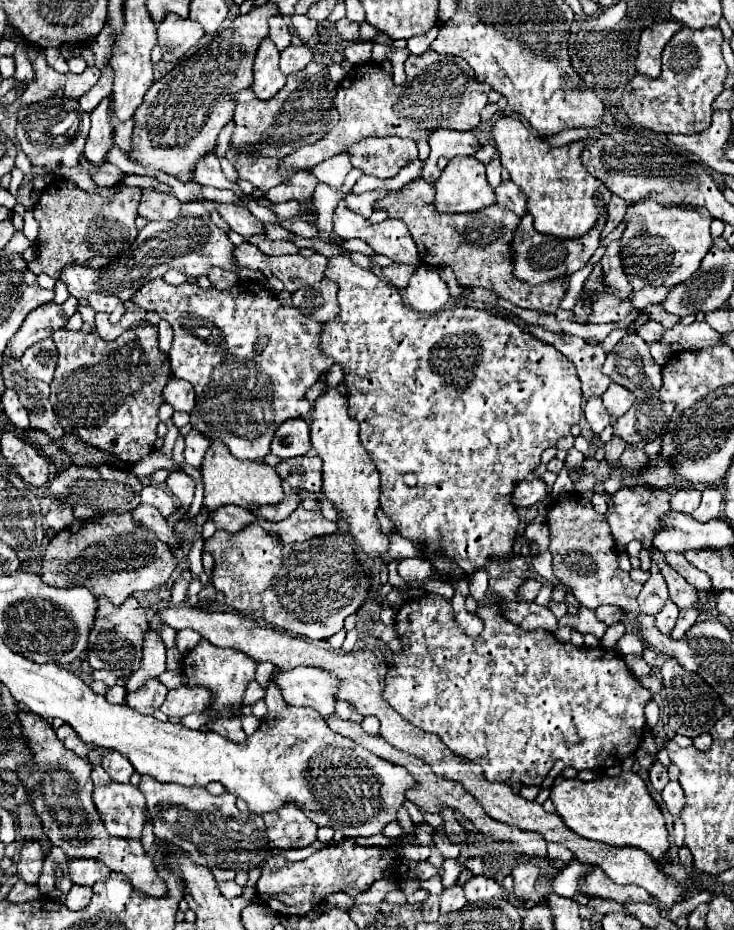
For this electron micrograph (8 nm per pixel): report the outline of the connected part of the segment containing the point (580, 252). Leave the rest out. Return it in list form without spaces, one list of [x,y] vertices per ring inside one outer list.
[[[526,214],[514,234],[514,240],[512,240],[514,276],[518,276],[518,280],[522,280],[526,284],[546,284],[548,280],[574,274],[592,258],[592,254],[596,252],[596,248],[600,244],[600,234],[606,224],[606,218],[600,216],[600,220],[594,224],[594,228],[588,234],[584,234],[580,238],[572,238],[572,240],[540,234],[534,230],[532,222],[534,222],[534,218],[530,214]]]

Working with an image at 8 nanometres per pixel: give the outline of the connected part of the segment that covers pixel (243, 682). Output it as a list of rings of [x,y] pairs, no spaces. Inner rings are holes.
[[[200,640],[198,646],[194,650],[190,650],[184,658],[182,658],[182,672],[188,678],[188,686],[204,686],[212,692],[212,708],[216,710],[216,714],[212,716],[212,720],[218,718],[230,718],[230,714],[226,714],[226,706],[242,706],[242,696],[244,690],[248,686],[248,682],[254,680],[254,672],[256,672],[256,660],[240,650],[228,650],[228,648],[218,648],[212,646],[208,640]]]

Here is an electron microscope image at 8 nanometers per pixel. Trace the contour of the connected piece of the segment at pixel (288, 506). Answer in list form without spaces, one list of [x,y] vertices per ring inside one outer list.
[[[292,494],[292,496],[286,496],[286,498],[284,498],[282,502],[278,502],[278,504],[260,506],[260,508],[252,510],[252,514],[258,516],[258,518],[264,518],[264,520],[268,520],[268,522],[280,522],[280,520],[288,518],[288,516],[298,508],[298,504],[300,504],[300,498],[298,498],[296,494]]]

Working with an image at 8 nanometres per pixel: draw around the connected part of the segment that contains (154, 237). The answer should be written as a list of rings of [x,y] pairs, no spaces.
[[[190,202],[190,204],[182,206],[180,216],[176,220],[148,222],[138,232],[136,244],[132,244],[130,252],[124,258],[114,260],[112,264],[108,264],[108,268],[98,268],[98,270],[80,268],[80,266],[64,268],[62,282],[66,284],[70,296],[74,296],[78,300],[86,298],[92,292],[100,292],[100,294],[114,294],[126,302],[132,298],[132,294],[138,290],[138,286],[144,286],[148,280],[164,276],[170,268],[198,278],[202,274],[208,274],[208,268],[212,268],[212,266],[232,270],[232,272],[238,270],[238,276],[242,280],[252,280],[252,282],[260,282],[260,284],[266,282],[262,272],[238,268],[238,264],[234,262],[234,258],[230,254],[230,240],[224,234],[224,230],[220,230],[218,226],[212,224],[210,214],[204,210],[202,202]]]

